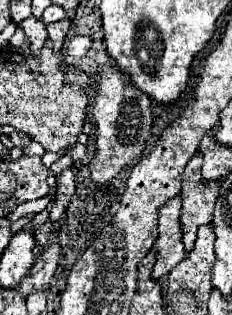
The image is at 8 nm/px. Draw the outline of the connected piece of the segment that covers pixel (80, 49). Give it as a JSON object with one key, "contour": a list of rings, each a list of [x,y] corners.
{"contour":[[[72,37],[68,47],[66,47],[66,53],[70,57],[84,57],[88,53],[88,49],[92,47],[92,39],[90,37]]]}

